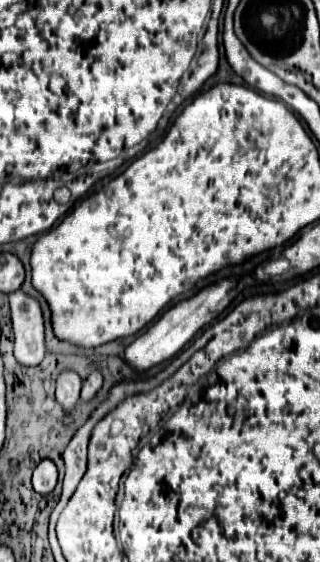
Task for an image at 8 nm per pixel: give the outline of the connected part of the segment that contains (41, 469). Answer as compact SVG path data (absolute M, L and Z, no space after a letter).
M45 458L33 472L33 488L41 496L47 496L53 492L55 484L57 484L57 468L49 458Z

